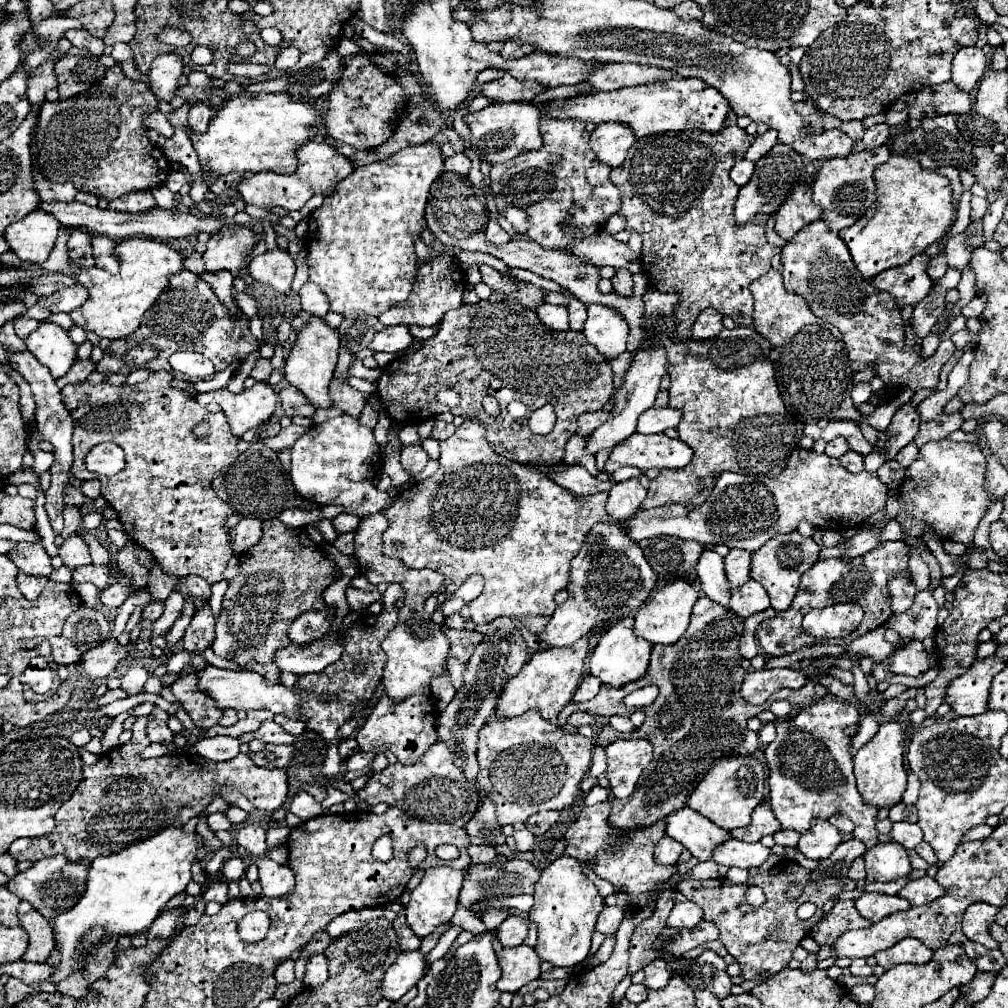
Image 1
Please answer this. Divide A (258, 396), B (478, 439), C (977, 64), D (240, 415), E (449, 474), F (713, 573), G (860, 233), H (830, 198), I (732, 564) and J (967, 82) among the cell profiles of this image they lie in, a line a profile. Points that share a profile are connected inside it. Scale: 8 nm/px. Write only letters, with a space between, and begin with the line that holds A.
A D
B E
C J
F
G
H
I

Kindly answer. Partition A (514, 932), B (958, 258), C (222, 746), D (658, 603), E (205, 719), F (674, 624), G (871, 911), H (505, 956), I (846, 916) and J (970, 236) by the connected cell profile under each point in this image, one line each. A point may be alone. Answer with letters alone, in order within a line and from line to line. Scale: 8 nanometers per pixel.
A
B J
C
D F
E
G
H
I

